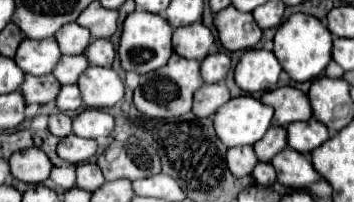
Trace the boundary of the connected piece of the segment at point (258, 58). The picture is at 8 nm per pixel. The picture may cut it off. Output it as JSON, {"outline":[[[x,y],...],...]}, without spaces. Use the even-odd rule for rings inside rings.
{"outline":[[[249,49],[241,55],[235,67],[235,83],[247,91],[269,91],[277,85],[281,73],[281,65],[271,51],[265,49]]]}

